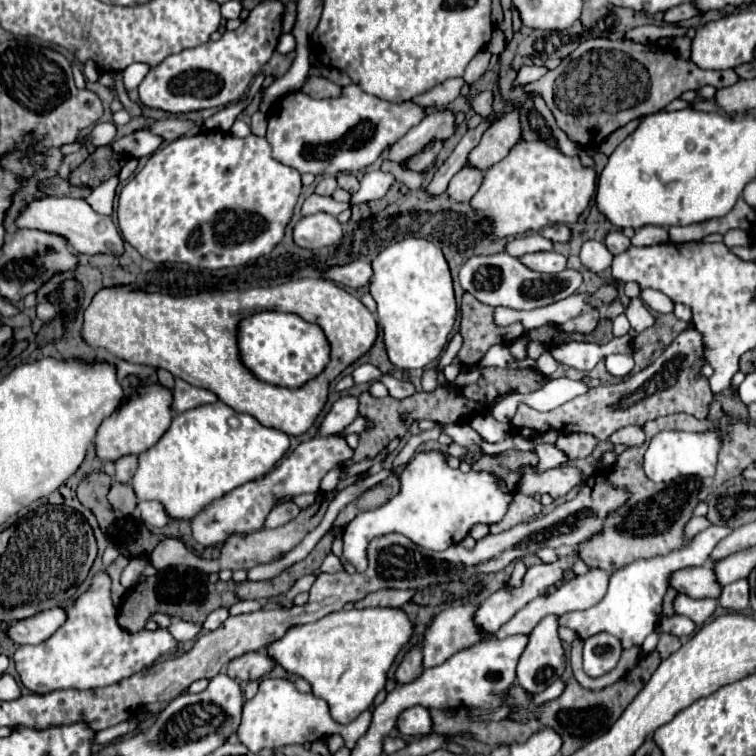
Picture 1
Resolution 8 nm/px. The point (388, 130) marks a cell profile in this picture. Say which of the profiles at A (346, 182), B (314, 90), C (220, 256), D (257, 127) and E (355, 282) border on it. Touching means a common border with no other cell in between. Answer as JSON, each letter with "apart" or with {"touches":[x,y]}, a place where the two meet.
{"A":{"touches":[346,172]},"B":{"touches":[320,98]},"C":{"touches":[279,160]},"D":{"touches":[267,124]},"E":"apart"}

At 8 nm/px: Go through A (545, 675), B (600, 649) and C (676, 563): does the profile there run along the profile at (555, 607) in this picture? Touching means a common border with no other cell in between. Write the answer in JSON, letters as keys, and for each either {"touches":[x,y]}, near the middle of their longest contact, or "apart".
{"A":{"touches":[541,619]},"B":"apart","C":{"touches":[590,606]}}

